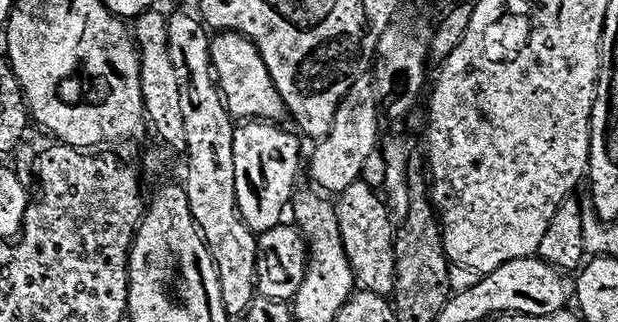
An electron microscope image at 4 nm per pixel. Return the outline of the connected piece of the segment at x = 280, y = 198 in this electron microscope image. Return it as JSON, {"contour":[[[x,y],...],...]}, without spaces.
{"contour":[[[245,120],[234,129],[233,151],[235,152],[235,164],[237,165],[237,204],[241,207],[241,217],[254,232],[270,230],[282,225],[287,207],[295,193],[297,182],[297,169],[303,166],[303,154],[301,158],[302,139],[296,133],[284,130],[281,124],[273,120]]]}

